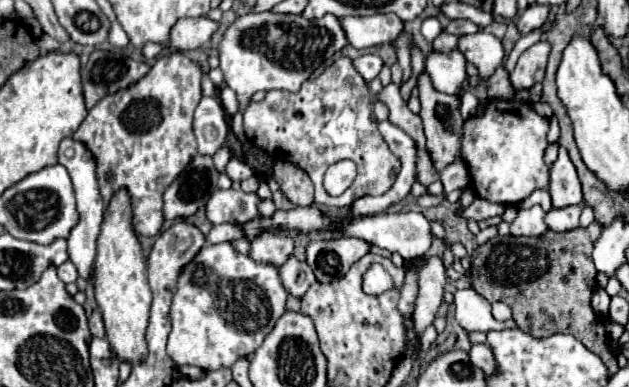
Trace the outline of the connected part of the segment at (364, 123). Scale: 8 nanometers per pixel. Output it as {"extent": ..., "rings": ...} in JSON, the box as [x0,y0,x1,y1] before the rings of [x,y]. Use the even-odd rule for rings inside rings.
{"extent":[244,56,400,208],"rings":[[[346,56],[336,58],[318,78],[306,80],[298,92],[270,90],[264,100],[250,102],[244,110],[246,136],[270,156],[300,166],[316,186],[316,204],[340,208],[362,196],[388,192],[400,172],[398,156],[390,152],[384,138],[374,130],[374,122],[374,96]],[[344,158],[358,166],[358,176],[342,196],[332,198],[326,194],[322,178],[332,162]]]}

